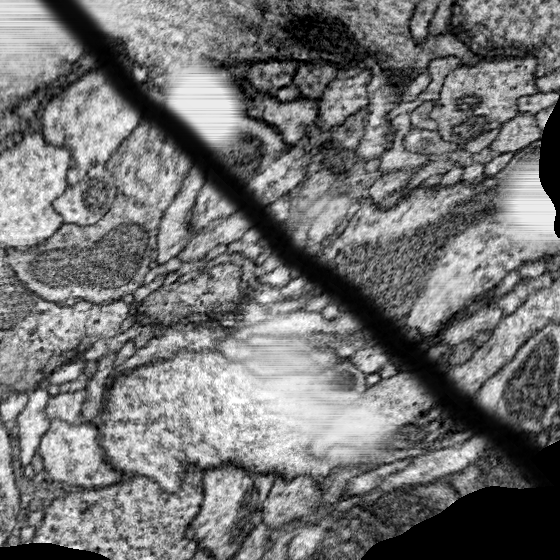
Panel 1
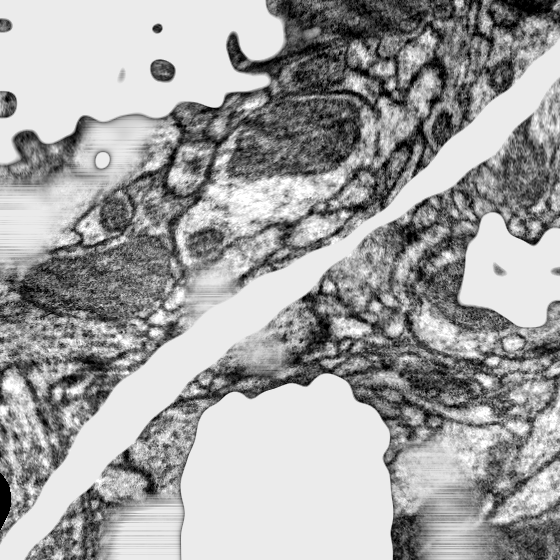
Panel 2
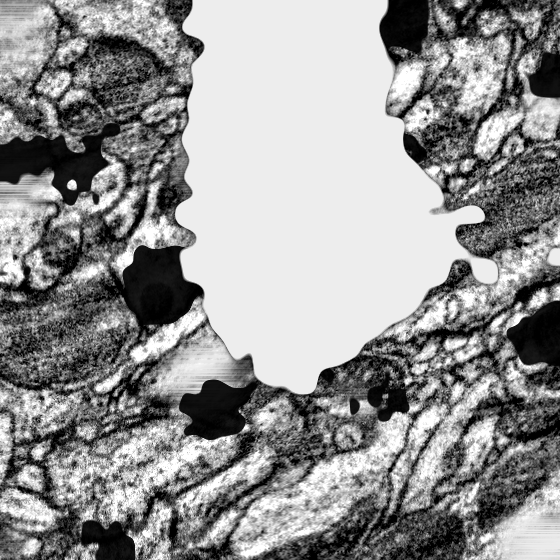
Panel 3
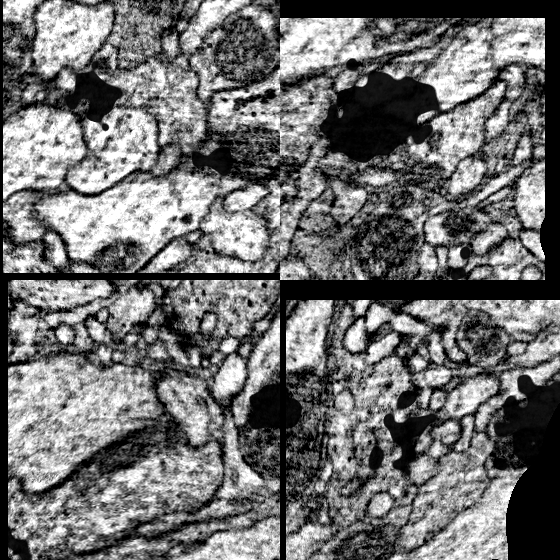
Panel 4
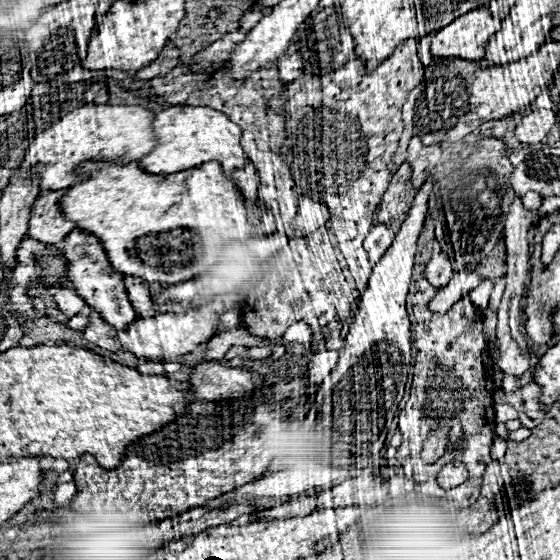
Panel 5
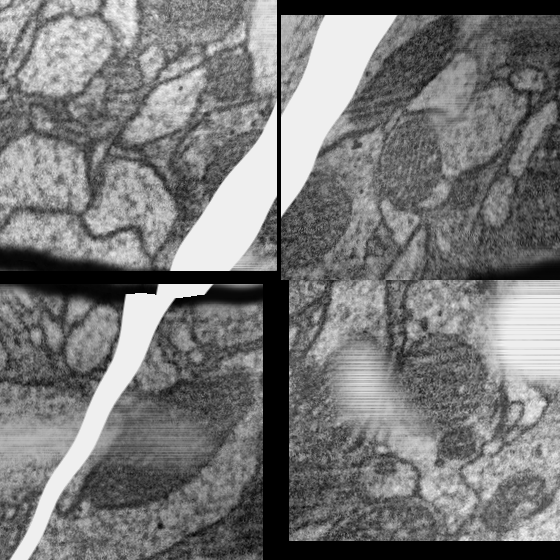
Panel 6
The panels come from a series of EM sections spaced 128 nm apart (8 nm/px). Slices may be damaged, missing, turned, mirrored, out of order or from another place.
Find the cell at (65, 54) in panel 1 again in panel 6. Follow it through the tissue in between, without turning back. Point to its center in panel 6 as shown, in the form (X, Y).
(66, 51)

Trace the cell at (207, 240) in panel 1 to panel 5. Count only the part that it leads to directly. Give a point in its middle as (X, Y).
(156, 340)

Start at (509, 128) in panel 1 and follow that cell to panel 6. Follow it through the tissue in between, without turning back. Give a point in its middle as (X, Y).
(500, 200)

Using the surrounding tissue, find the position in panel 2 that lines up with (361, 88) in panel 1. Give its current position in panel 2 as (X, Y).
(423, 58)

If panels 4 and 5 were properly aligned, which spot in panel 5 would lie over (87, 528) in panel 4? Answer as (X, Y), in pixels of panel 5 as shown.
(157, 512)

